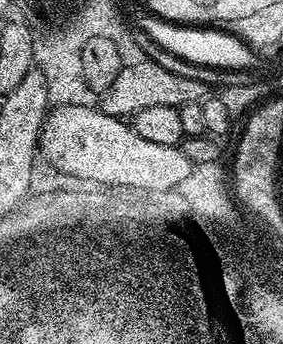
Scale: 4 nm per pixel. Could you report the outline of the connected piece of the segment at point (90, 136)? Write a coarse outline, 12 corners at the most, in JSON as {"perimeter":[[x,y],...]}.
{"perimeter":[[96,106],[50,110],[38,146],[107,189],[171,193],[193,168]]}

